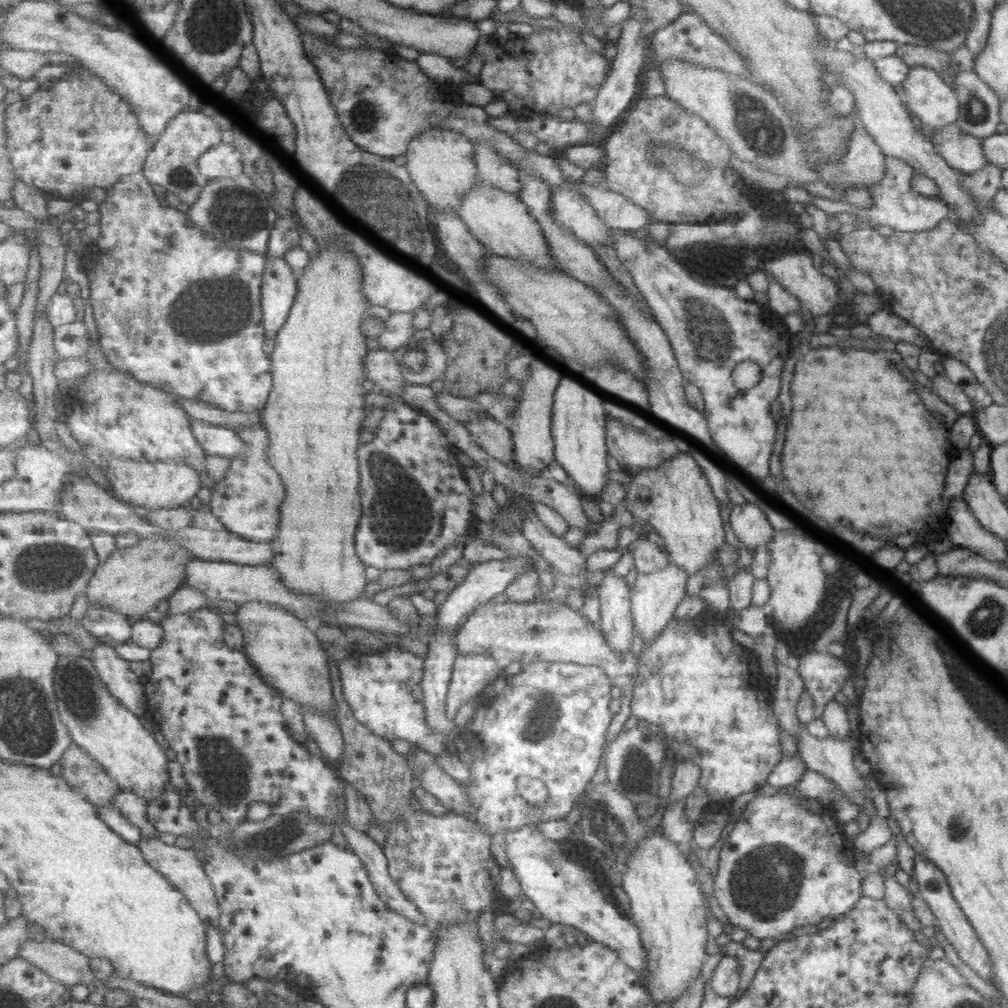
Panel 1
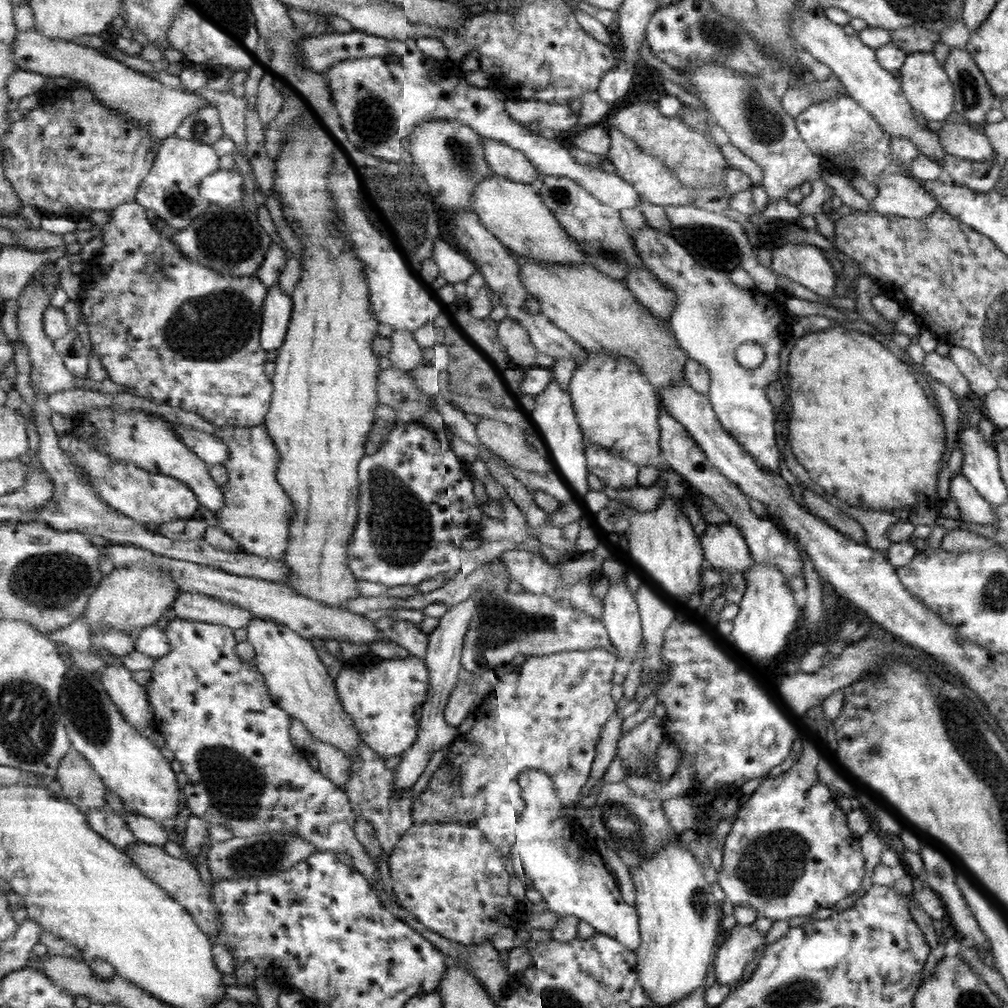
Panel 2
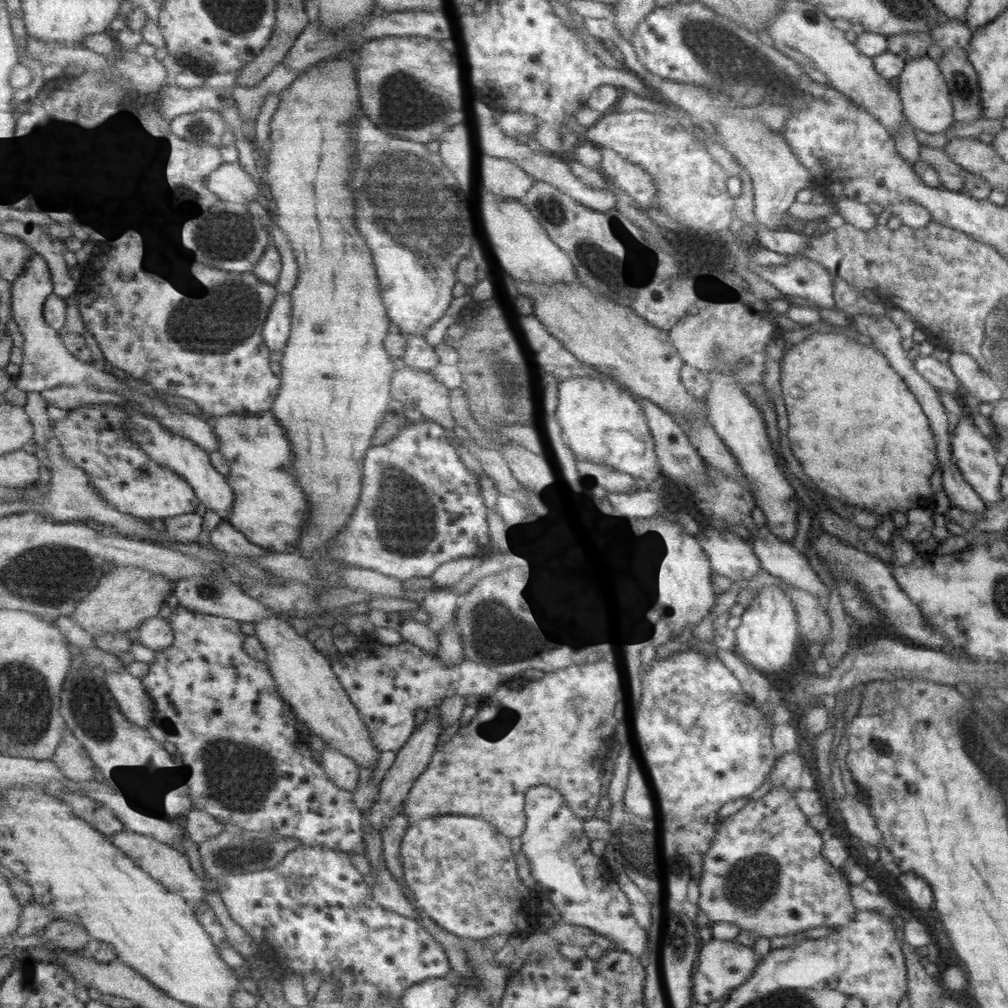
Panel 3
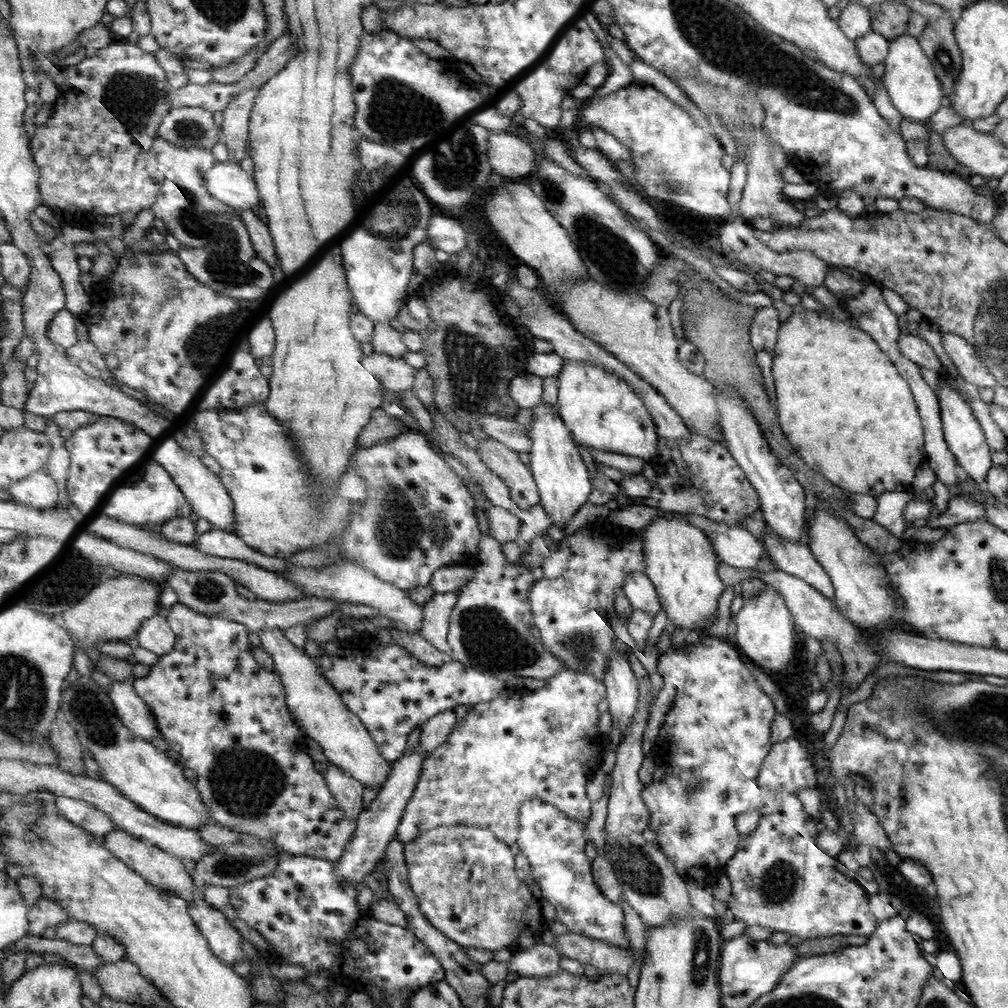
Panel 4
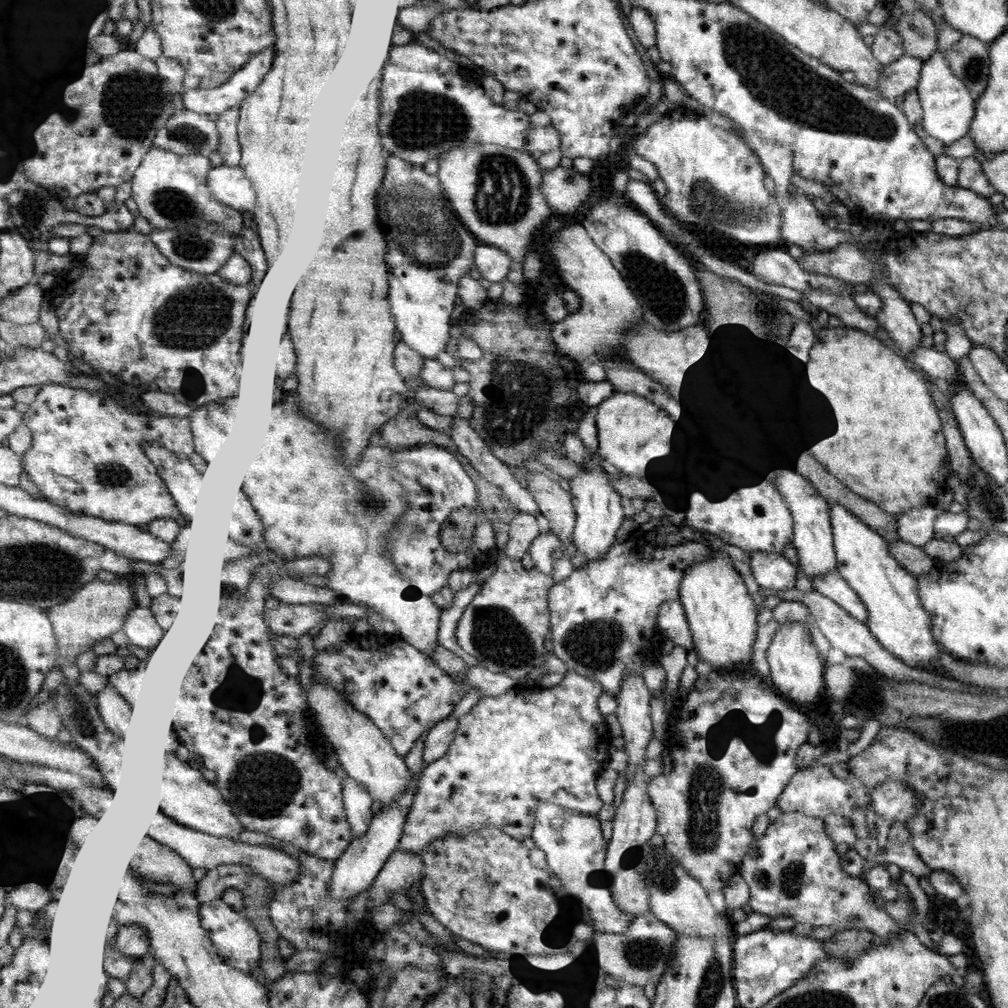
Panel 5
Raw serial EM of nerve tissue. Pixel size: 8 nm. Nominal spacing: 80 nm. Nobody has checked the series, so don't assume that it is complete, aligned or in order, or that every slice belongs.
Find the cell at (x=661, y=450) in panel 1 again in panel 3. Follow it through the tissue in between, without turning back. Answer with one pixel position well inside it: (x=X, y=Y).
(x=616, y=482)

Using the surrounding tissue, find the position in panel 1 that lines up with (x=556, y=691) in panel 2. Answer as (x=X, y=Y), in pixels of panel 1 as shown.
(x=553, y=703)

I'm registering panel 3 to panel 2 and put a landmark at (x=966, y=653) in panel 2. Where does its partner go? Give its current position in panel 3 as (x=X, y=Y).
(x=971, y=656)

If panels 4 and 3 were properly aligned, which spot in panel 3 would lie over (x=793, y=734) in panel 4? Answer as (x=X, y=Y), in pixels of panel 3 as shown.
(x=795, y=748)

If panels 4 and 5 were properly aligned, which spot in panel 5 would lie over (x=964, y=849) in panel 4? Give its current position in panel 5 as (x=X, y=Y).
(x=990, y=865)

